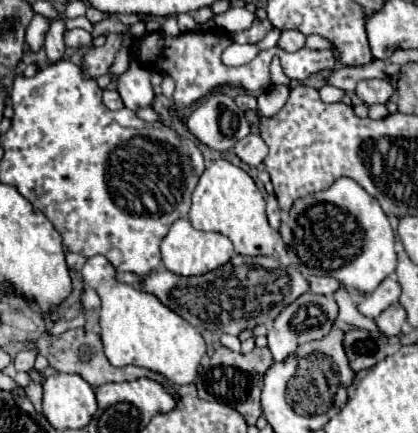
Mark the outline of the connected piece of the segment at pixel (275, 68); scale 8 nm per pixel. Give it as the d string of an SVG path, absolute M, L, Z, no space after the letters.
M274 57L270 65L271 82L274 85L285 85L291 89L291 80L284 74L280 61Z

